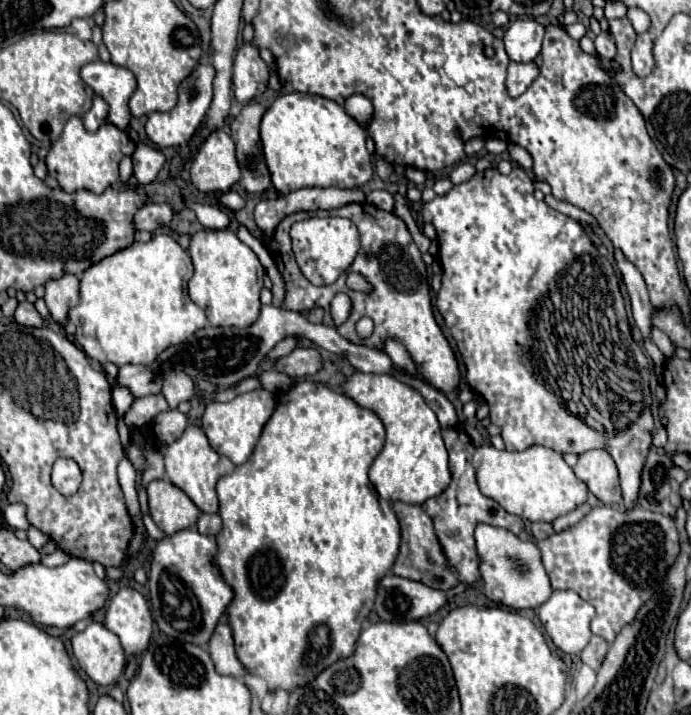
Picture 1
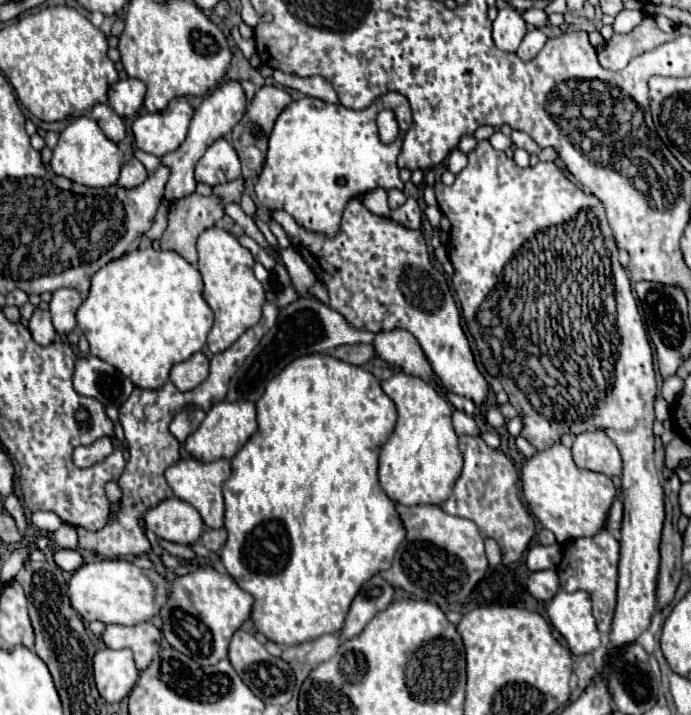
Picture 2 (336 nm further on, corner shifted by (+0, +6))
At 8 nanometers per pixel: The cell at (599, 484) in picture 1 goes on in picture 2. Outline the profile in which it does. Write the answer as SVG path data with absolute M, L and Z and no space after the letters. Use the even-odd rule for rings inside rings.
M601 430L583 432L583 434L575 436L573 460L579 468L601 472L609 478L621 476L621 468L623 468L617 446Z

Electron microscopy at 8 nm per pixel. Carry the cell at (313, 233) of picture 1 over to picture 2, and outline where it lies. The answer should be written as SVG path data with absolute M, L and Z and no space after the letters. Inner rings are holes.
M397 92L379 96L369 108L363 110L351 110L343 104L329 104L309 96L293 100L279 114L269 136L265 166L255 186L259 204L269 210L285 210L309 232L337 236L347 200L377 186L385 190L403 190L397 156L401 152L403 134L409 126L409 102ZM383 108L391 108L397 116L401 116L401 138L391 144L383 144L377 134L375 118Z

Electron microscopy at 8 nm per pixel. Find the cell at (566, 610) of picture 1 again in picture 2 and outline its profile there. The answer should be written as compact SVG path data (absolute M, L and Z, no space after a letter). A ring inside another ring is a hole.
M559 590L547 604L547 616L575 656L589 654L601 644L601 634L591 614L591 598L583 590Z

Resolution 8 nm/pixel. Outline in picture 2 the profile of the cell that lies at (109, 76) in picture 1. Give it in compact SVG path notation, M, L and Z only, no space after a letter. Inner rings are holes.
M137 78L119 80L109 86L109 106L121 116L133 116L143 106L145 84Z

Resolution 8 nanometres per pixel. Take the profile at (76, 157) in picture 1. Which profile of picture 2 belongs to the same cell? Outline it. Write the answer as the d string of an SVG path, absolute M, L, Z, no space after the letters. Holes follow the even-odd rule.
M79 116L59 134L59 142L51 158L51 168L55 174L65 176L71 182L91 188L107 188L117 184L121 162L123 162L123 152L117 148L117 144L109 142L105 134L101 134L97 122L89 116Z

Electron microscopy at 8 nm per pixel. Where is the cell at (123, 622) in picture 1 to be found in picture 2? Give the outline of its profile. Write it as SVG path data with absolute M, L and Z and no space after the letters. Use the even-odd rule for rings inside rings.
M141 622L135 626L117 626L111 624L103 632L103 644L109 648L129 648L135 654L135 664L139 670L145 670L161 644L161 630L151 622Z

